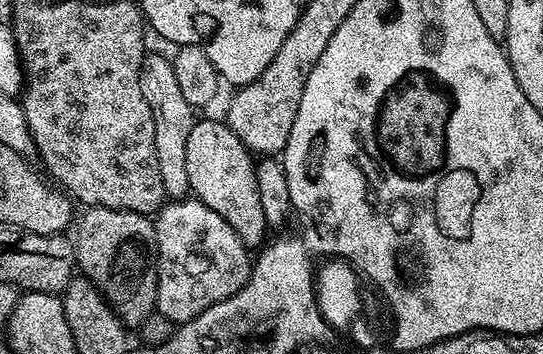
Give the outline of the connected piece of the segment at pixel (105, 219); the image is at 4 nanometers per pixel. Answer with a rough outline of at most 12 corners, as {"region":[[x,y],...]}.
{"region":[[90,207],[75,264],[126,326],[157,306],[157,230]]}

